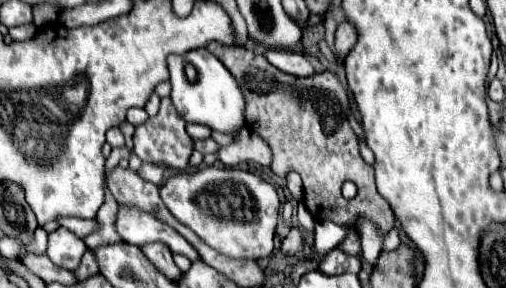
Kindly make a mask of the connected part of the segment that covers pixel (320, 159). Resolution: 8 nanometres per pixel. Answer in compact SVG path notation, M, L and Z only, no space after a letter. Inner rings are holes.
M209 42L207 50L215 54L225 68L235 76L245 96L245 122L247 128L259 134L273 152L271 170L277 176L299 172L303 178L305 200L309 214L317 220L327 220L347 230L345 240L337 246L341 252L361 256L359 222L373 222L381 236L395 224L393 210L375 188L373 168L361 158L357 136L347 122L349 98L333 72L319 72L311 78L295 78L273 68L263 54L251 52L241 46L225 46ZM351 180L357 186L357 196L347 200L341 194L341 184ZM311 204L311 206L309 206Z

